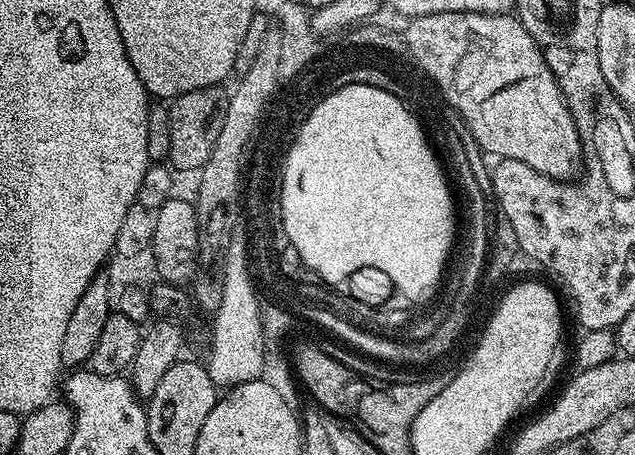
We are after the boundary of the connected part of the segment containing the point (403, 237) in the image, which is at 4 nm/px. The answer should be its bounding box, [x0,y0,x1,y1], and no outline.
[280,84,457,300]

